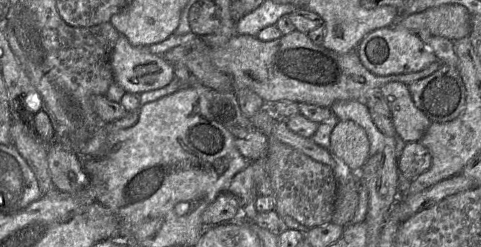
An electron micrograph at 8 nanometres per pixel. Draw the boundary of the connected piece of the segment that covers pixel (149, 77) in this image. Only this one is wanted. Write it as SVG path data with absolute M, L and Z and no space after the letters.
M119 34L111 54L113 80L132 94L167 86L175 77L173 65L162 55L133 46L127 37Z

